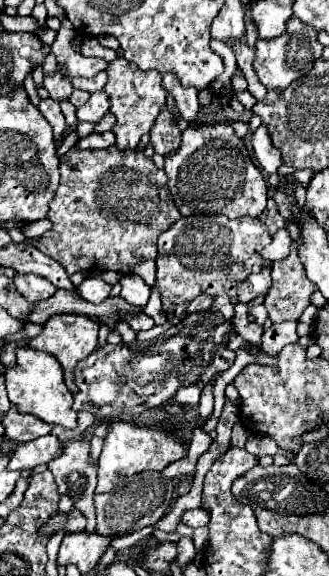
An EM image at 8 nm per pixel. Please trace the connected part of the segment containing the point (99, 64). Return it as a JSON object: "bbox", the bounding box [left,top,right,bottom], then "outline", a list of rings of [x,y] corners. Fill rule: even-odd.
{"bbox":[51,17,107,78],"outline":[[[66,17],[62,19],[61,23],[51,50],[53,50],[53,54],[57,56],[57,62],[61,64],[63,72],[65,72],[69,78],[75,78],[75,76],[91,78],[91,76],[95,76],[95,74],[103,72],[103,70],[107,68],[107,62],[105,62],[103,58],[85,58],[85,56],[81,56],[79,52],[73,52],[71,40],[73,40],[75,28]]]}

